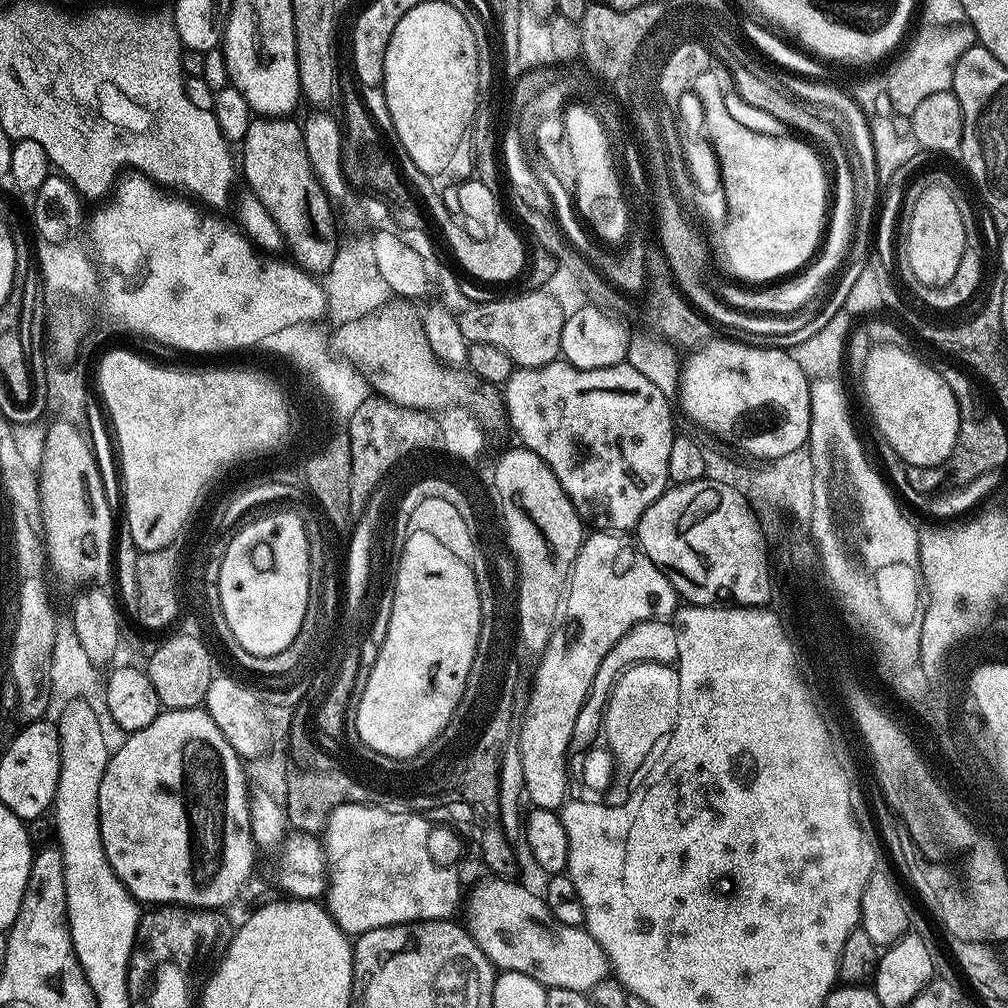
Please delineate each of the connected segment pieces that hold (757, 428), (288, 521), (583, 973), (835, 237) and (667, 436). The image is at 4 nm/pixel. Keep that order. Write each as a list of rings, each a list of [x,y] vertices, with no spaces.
[[[713,338],[707,343],[701,343],[697,348],[697,352],[689,354],[688,361],[686,361],[686,359],[683,361],[680,369],[678,391],[678,399],[680,398],[680,404],[684,407],[682,410],[683,415],[685,417],[695,416],[692,424],[699,421],[700,424],[707,425],[707,435],[709,437],[715,438],[716,440],[721,437],[724,437],[726,440],[733,440],[736,444],[741,444],[744,448],[749,448],[752,452],[759,453],[762,456],[782,457],[786,454],[790,454],[792,451],[803,449],[805,445],[809,443],[812,435],[810,381],[808,376],[802,372],[801,367],[791,358],[791,354],[788,350],[783,348],[755,348],[754,346],[741,343],[741,341],[736,338],[734,338],[734,340],[719,340],[719,338]]]
[[[272,512],[269,516],[254,521],[253,524],[246,526],[244,524],[229,539],[228,549],[222,558],[220,607],[226,616],[226,621],[232,620],[231,630],[238,642],[241,643],[242,652],[249,657],[252,655],[258,656],[257,658],[265,658],[278,654],[294,642],[295,636],[299,632],[296,624],[300,624],[300,612],[304,612],[304,590],[310,587],[314,577],[314,565],[308,553],[309,529],[306,527],[305,521],[299,515],[297,516],[292,512]]]
[[[485,878],[471,885],[469,892],[472,893],[469,896],[467,893],[462,904],[462,923],[493,968],[500,972],[526,974],[547,989],[565,988],[585,994],[598,982],[609,979],[610,965],[602,946],[598,946],[596,939],[583,927],[571,928],[557,922],[550,914],[543,896],[530,894],[512,878]]]
[[[829,213],[828,227],[822,240],[821,248],[817,256],[800,272],[795,273],[792,277],[781,282],[776,282],[767,286],[762,286],[760,290],[754,290],[752,286],[745,286],[738,282],[731,282],[732,284],[724,284],[719,290],[716,290],[716,296],[725,305],[736,308],[739,311],[748,313],[762,313],[762,314],[787,314],[794,308],[803,309],[804,305],[810,302],[819,292],[820,286],[827,280],[827,282],[837,273],[841,260],[843,259],[844,248],[849,245],[844,234],[838,232],[847,232],[848,224],[836,224],[836,216]]]
[[[558,358],[546,366],[516,368],[502,388],[503,410],[523,447],[554,470],[585,525],[598,532],[628,534],[644,511],[669,487],[668,463],[674,429],[669,397],[627,362],[582,370]]]

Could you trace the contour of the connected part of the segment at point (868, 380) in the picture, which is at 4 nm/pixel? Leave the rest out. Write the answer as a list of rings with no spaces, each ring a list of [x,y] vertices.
[[[877,343],[865,358],[862,371],[864,377],[864,400],[872,411],[872,420],[881,432],[883,443],[891,446],[901,460],[913,468],[921,470],[936,470],[951,458],[952,452],[957,451],[960,439],[960,407],[950,390],[946,386],[943,375],[932,369],[931,363],[911,356],[908,348],[896,345]]]

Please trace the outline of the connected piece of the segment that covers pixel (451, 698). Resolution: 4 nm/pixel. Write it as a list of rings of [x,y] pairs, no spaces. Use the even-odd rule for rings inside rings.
[[[412,530],[409,531],[405,540],[405,548],[402,550],[401,558],[396,570],[396,593],[393,595],[393,610],[389,618],[389,626],[385,640],[380,643],[380,652],[377,654],[377,661],[374,662],[373,669],[370,670],[365,689],[362,690],[361,702],[358,705],[358,732],[362,742],[370,746],[370,750],[378,754],[389,756],[390,759],[410,759],[418,755],[426,746],[442,734],[442,730],[452,720],[454,710],[462,698],[462,694],[467,688],[467,678],[470,674],[471,663],[474,662],[476,647],[479,644],[480,630],[480,604],[478,586],[475,576],[468,576],[470,566],[462,562],[453,551],[448,550],[445,545],[436,539],[432,530]]]

